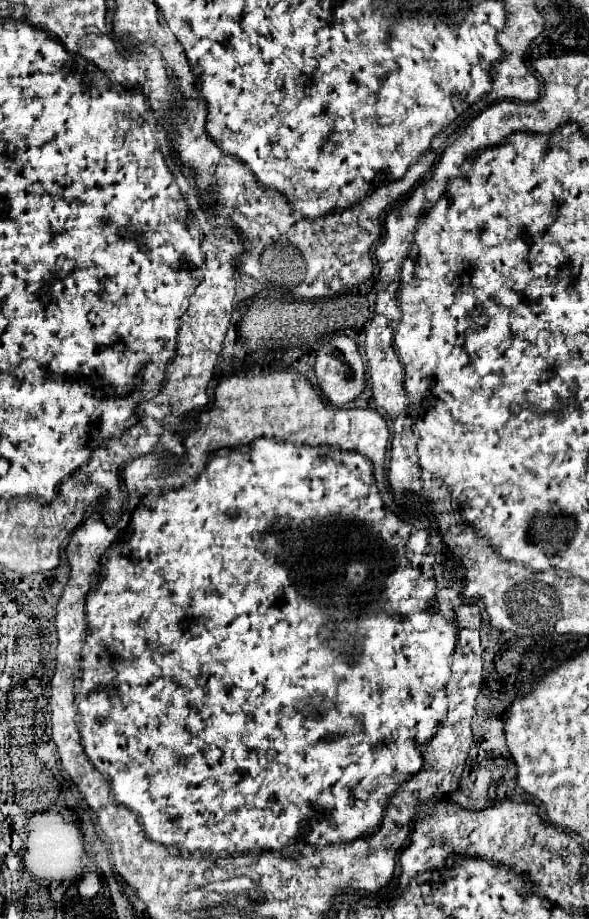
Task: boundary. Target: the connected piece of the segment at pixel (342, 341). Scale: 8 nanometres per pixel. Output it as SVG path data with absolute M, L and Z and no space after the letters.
M346 334L328 336L328 340L316 352L314 372L316 372L316 380L322 394L336 406L342 406L354 400L364 390L364 362L358 352L358 344L354 342L354 338Z

